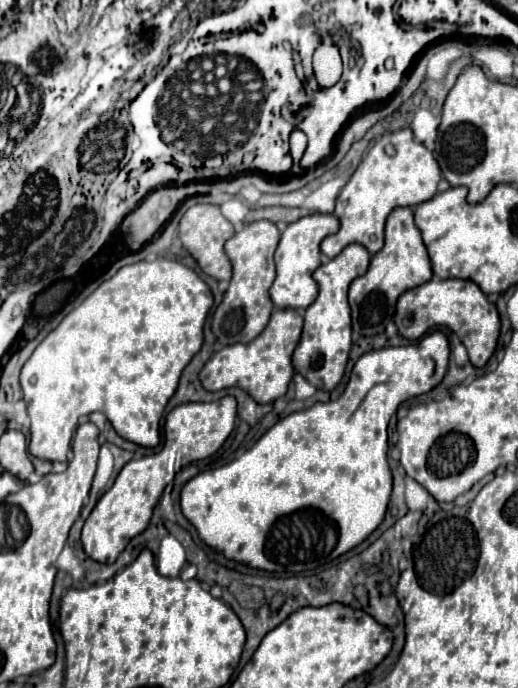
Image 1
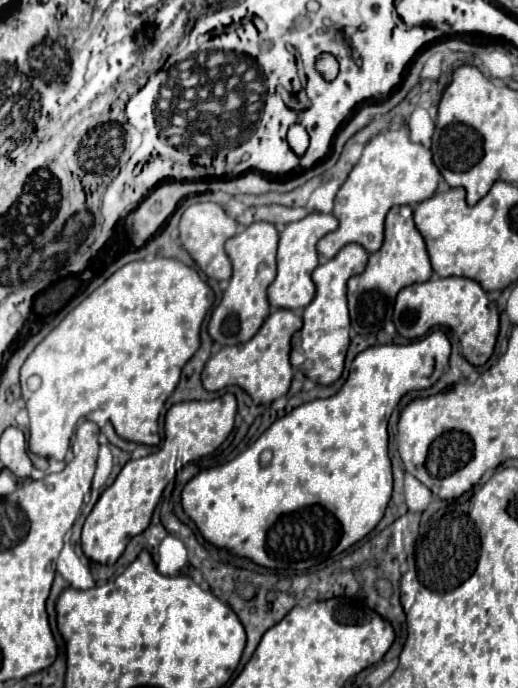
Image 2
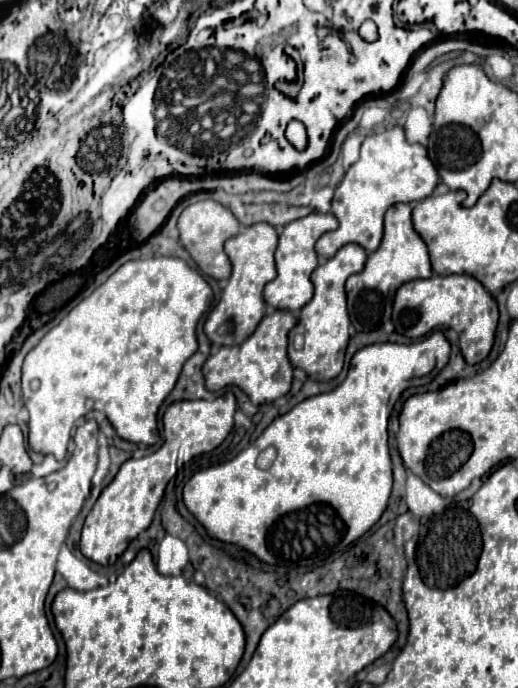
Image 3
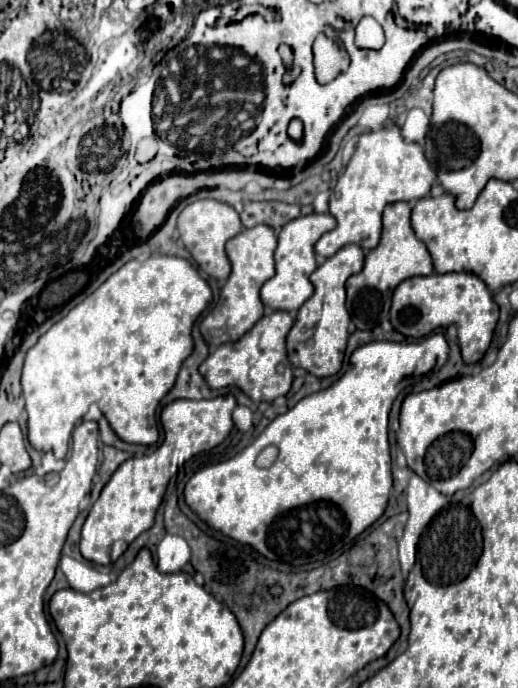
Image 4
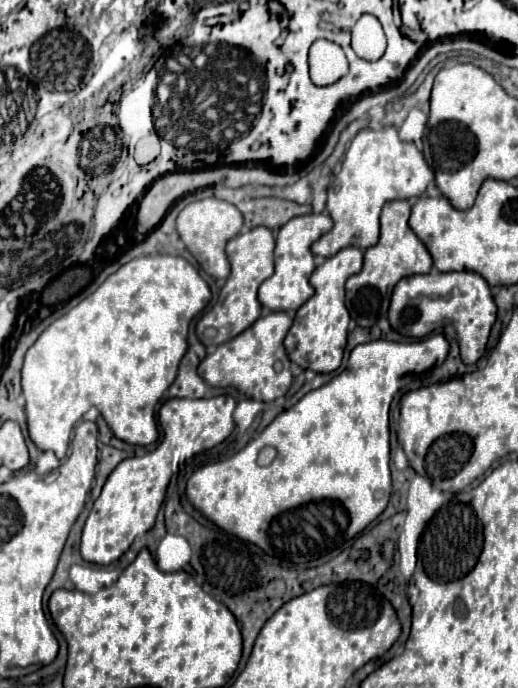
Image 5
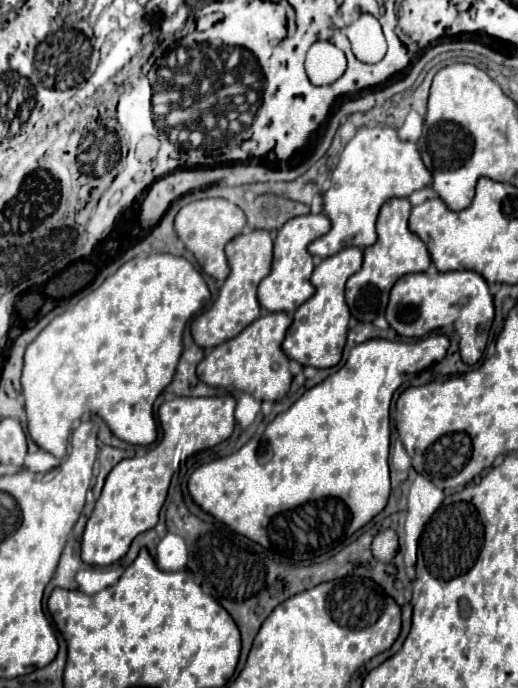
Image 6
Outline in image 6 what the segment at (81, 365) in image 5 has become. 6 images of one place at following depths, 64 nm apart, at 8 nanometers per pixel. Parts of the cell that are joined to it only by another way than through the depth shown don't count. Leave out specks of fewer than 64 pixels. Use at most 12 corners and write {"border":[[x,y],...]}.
{"border":[[132,258],[28,344],[28,434],[64,458],[98,414],[132,445],[210,300]]}

